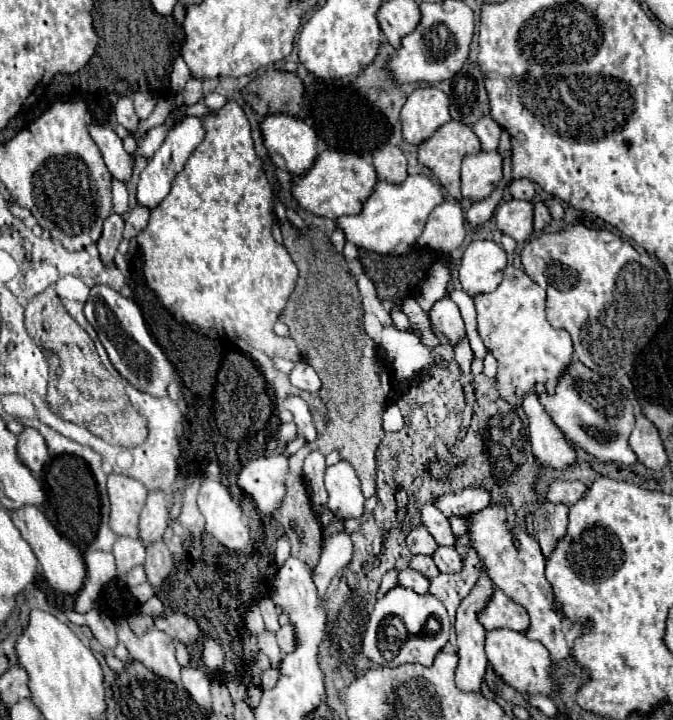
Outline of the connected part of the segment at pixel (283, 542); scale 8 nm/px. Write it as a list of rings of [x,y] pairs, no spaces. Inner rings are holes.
[[[281,536],[277,540],[277,550],[275,550],[275,560],[277,560],[277,566],[281,566],[289,556],[289,538],[287,536]]]

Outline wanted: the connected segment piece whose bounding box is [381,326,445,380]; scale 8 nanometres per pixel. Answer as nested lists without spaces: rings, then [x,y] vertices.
[[[383,326],[381,348],[385,350],[385,362],[397,380],[409,380],[433,362],[445,366],[445,360],[435,356],[431,348],[423,346],[415,334],[399,332],[393,326]]]

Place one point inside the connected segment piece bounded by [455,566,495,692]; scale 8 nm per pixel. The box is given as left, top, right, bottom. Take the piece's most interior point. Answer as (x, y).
(470, 634)

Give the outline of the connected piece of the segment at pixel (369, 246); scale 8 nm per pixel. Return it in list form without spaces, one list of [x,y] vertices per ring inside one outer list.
[[[409,174],[401,184],[389,184],[381,180],[375,186],[371,198],[363,204],[363,212],[357,216],[343,216],[337,226],[345,232],[347,240],[359,248],[379,254],[405,254],[415,246],[415,240],[425,228],[427,216],[445,200],[441,186],[425,174]]]

